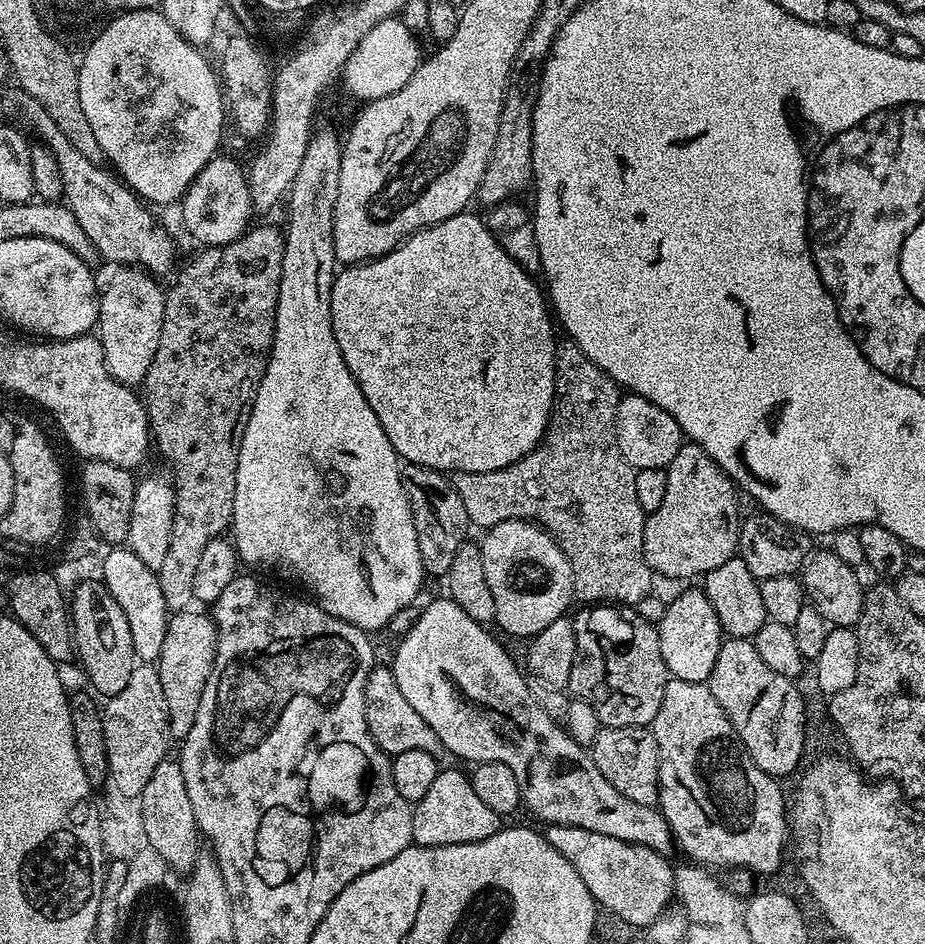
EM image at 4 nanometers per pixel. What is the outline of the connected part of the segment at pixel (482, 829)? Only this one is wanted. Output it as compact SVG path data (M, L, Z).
M437 771L434 783L426 795L415 801L412 810L412 839L421 848L444 848L447 844L477 844L479 840L490 838L498 831L498 817L478 794L474 794L474 786L467 775L460 772Z

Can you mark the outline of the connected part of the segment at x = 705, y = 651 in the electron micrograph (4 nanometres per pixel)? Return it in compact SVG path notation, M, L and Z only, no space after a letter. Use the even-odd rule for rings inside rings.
M699 587L684 592L664 612L658 623L662 658L666 662L669 673L675 679L686 682L707 681L714 670L714 662L720 653L722 629L720 619L708 597Z

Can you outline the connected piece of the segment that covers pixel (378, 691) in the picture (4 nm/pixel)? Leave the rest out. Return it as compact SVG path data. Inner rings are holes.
M373 667L366 682L364 705L368 719L368 732L384 752L397 756L406 750L426 750L433 754L441 751L442 745L434 730L425 722L422 714L418 714L418 710L414 710L414 706L406 702L406 694L402 694L396 681L395 671L391 667Z

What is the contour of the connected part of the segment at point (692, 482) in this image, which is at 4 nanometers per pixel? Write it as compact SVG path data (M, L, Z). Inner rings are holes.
M684 442L680 452L667 469L666 498L658 510L647 513L644 522L644 557L657 577L669 576L672 580L684 580L687 576L703 577L737 555L740 542L742 515L736 505L738 489L726 473L720 469L698 444Z

